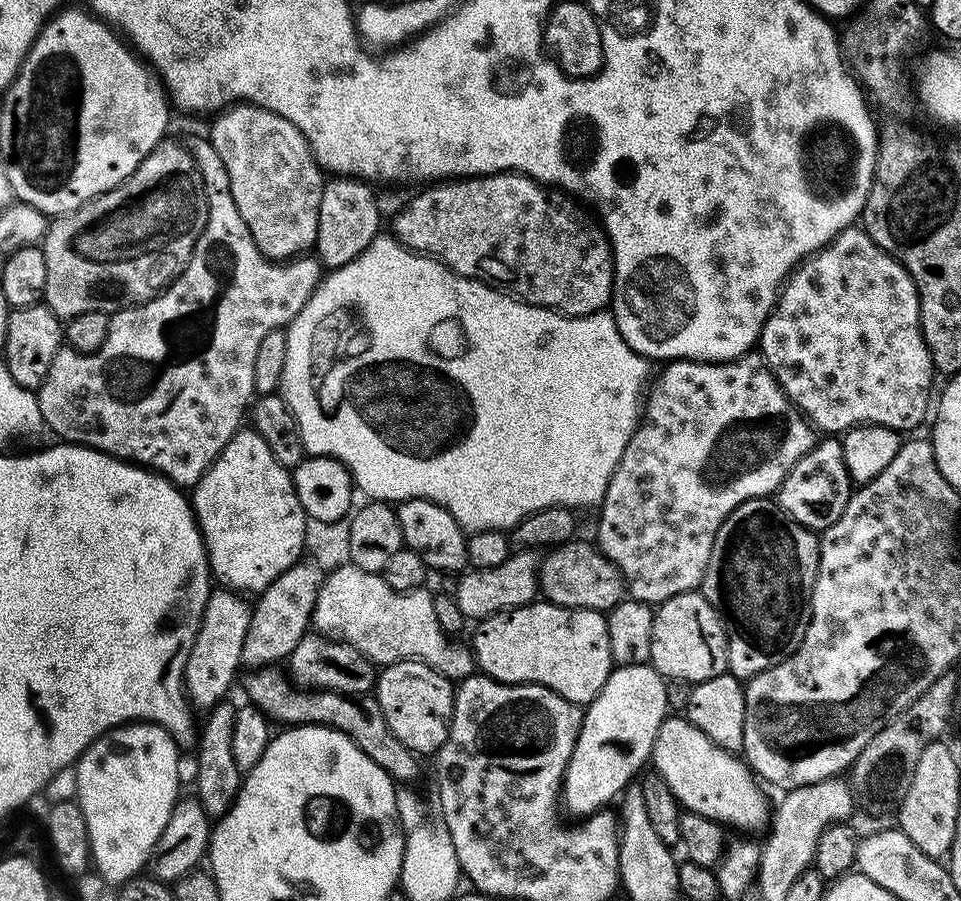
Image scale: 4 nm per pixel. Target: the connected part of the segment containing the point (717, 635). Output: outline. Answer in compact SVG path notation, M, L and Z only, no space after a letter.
M699 591L683 592L655 609L654 630L650 642L651 665L661 676L671 680L688 680L700 684L728 672L728 636L724 633L724 621L714 606Z

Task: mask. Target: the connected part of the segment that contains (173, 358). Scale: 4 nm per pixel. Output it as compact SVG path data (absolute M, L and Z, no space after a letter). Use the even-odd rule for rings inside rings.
M192 136L186 140L188 152L194 158L198 174L202 178L204 187L204 197L208 207L208 217L206 226L194 246L194 254L190 254L190 262L186 270L169 284L159 296L152 300L147 300L145 304L138 304L134 308L122 308L115 313L108 321L108 333L106 342L96 352L79 352L67 346L61 346L58 354L54 354L54 362L50 362L50 370L46 378L41 382L36 392L36 401L40 407L40 413L44 419L43 427L49 428L52 432L57 432L61 441L69 444L83 444L85 448L96 448L99 452L106 452L110 456L117 456L120 460L126 460L134 464L139 464L141 468L150 468L154 472L159 472L166 479L176 485L181 490L191 490L196 487L197 482L206 474L208 467L218 458L218 454L234 438L234 434L240 431L246 420L246 413L254 400L256 387L254 386L254 357L258 354L258 346L262 343L262 338L270 334L270 330L284 328L291 324L292 320L306 306L309 298L316 293L316 288L322 279L322 265L315 255L301 254L293 259L287 259L283 263L270 260L264 256L262 250L255 244L250 230L247 229L246 222L242 220L238 208L234 204L234 197L230 190L230 179L226 172L225 163L222 162L221 155L218 154L211 144L209 137ZM204 360L212 360L212 368L204 368ZM106 362L120 362L118 370L108 368Z

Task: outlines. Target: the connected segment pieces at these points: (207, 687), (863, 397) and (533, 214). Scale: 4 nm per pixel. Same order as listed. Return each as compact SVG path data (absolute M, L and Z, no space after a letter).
M213 589L200 620L199 633L184 667L183 689L193 709L211 710L225 699L232 688L236 670L241 667L242 645L252 617L251 605L245 597L231 589Z
M863 227L843 228L825 248L820 249L819 252L813 252L807 260L797 264L792 269L780 290L780 295L776 297L776 304L772 307L767 322L762 326L758 351L763 356L768 369L776 375L780 389L803 412L804 419L812 425L813 429L819 430L821 433L824 431L824 434L843 434L850 428L856 428L859 424L877 424L878 426L893 428L894 431L901 434L908 434L907 432L911 428L916 428L923 422L927 412L929 415L928 391L932 388L934 369L928 347L924 341L924 335L920 329L918 290L908 271L893 256L886 254L886 250L882 250L874 242L874 238L870 238L870 234L864 231Z
M493 172L490 176L475 178L460 178L455 182L440 182L435 186L428 186L425 192L420 192L405 208L396 212L392 220L391 235L404 248L412 252L419 252L421 256L431 256L447 264L459 276L467 276L470 280L483 280L489 286L495 286L525 304L536 304L539 308L553 308L564 316L592 316L596 312L603 312L612 303L614 285L616 282L616 266L612 258L612 243L604 232L601 221L581 201L573 198L569 193L558 188L539 184L536 180L519 172Z

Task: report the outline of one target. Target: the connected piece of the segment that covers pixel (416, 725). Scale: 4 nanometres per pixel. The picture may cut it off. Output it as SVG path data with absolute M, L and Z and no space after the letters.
M399 660L379 669L374 695L378 706L382 706L386 726L390 726L398 742L417 754L439 753L448 737L448 728L452 725L456 701L453 681L420 660Z

